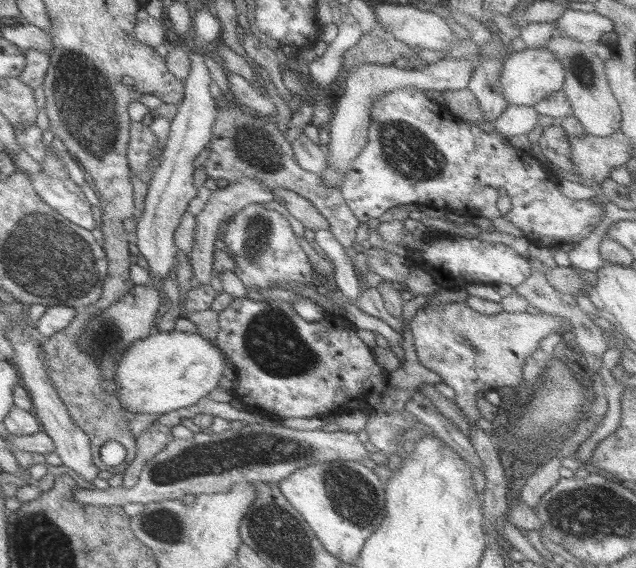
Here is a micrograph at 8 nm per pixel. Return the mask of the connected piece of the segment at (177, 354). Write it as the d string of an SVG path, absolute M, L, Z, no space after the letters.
M175 330L152 332L132 342L118 358L113 375L118 388L115 398L131 417L136 413L162 415L186 410L218 386L225 368L225 357L223 351L197 333Z

